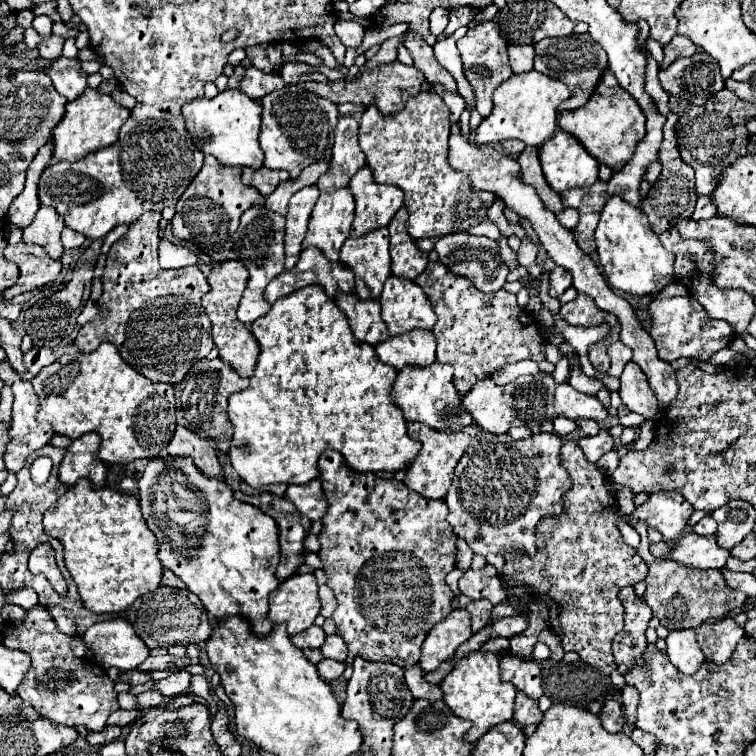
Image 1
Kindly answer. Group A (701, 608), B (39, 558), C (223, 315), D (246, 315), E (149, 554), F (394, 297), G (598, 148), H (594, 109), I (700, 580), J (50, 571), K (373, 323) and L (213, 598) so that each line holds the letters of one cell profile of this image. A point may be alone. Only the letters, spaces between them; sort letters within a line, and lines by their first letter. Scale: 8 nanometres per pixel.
A I
B J
C
D
E
F
G H
K
L

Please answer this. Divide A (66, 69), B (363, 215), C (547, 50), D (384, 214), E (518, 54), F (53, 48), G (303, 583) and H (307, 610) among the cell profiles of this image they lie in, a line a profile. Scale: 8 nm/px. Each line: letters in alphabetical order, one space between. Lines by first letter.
A
B D
C
E
F
G H

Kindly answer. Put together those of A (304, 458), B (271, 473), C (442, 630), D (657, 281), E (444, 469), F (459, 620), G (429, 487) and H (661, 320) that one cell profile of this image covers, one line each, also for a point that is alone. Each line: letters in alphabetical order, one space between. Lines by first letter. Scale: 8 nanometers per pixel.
A B
C F
D
E G
H

